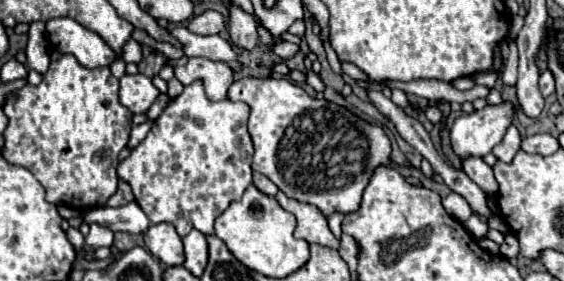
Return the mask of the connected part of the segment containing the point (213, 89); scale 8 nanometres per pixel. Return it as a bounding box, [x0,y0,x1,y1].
[174,57,234,101]

